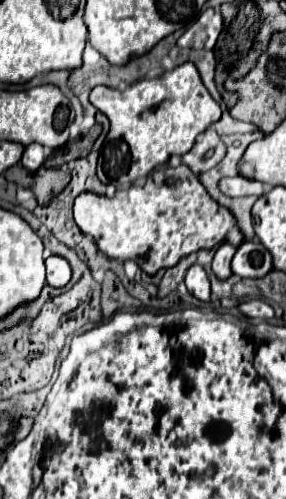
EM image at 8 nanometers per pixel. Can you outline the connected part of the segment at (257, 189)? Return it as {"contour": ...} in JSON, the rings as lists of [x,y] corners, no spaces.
{"contour":[[[233,176],[233,178],[219,180],[219,190],[231,198],[243,198],[243,196],[257,196],[259,198],[265,194],[265,184],[261,184],[257,180],[243,178],[243,176]]]}

